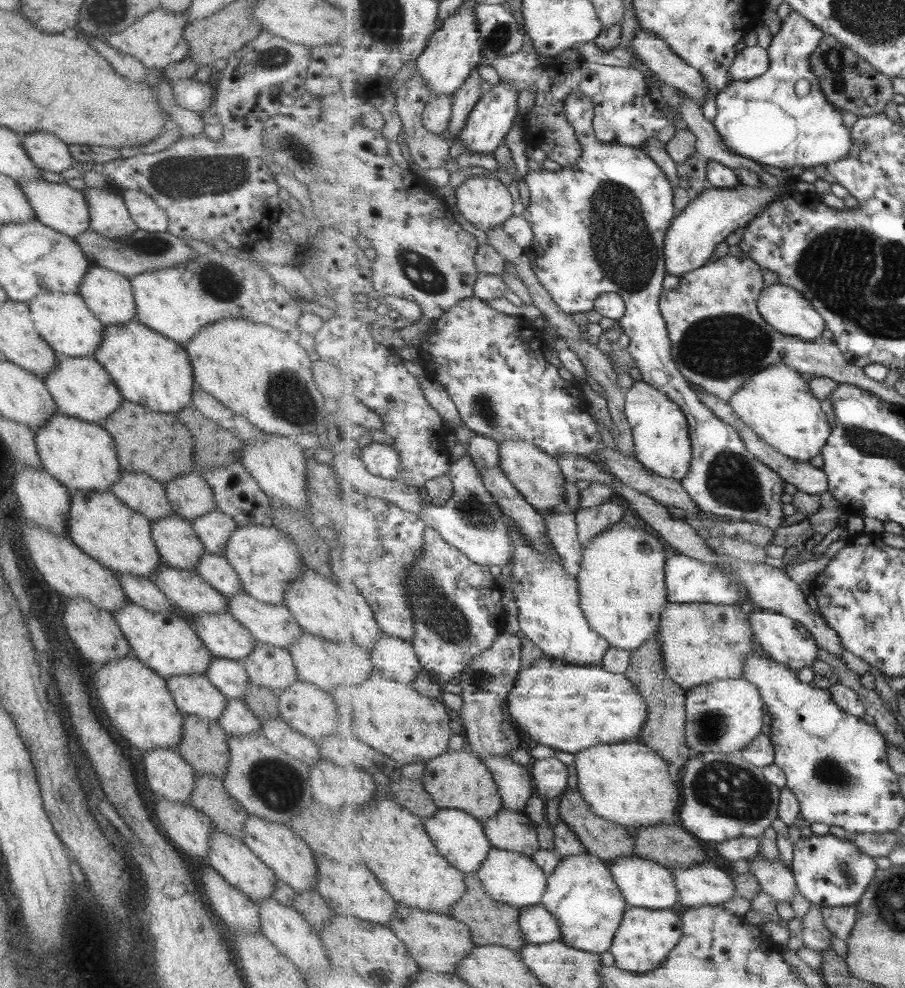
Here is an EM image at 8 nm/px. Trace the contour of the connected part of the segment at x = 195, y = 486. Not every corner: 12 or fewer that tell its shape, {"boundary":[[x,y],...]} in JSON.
{"boundary":[[195,471],[161,482],[173,511],[189,522],[215,509]]}

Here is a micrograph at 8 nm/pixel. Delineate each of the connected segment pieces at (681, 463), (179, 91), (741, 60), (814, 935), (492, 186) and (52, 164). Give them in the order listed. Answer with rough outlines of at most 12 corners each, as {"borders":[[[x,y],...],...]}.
{"borders":[[[645,382],[627,390],[635,456],[683,482],[694,448],[679,403]],[[172,82],[173,100],[199,114],[212,109],[214,91],[206,82]],[[755,45],[739,51],[730,74],[751,81],[766,74],[768,50]],[[818,905],[803,916],[804,944],[820,953],[833,946]],[[494,173],[470,176],[456,207],[489,232],[514,216],[508,185]],[[48,132],[23,134],[21,147],[37,168],[60,173],[74,158]]]}

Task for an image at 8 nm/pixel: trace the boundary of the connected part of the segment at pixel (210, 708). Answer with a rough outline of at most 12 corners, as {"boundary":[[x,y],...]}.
{"boundary":[[204,674],[169,676],[182,713],[217,721],[227,697]]}

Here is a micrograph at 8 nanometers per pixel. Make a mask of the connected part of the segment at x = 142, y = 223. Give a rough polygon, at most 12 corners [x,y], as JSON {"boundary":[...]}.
{"boundary":[[121,190],[137,228],[165,232],[168,218],[137,190]]}

